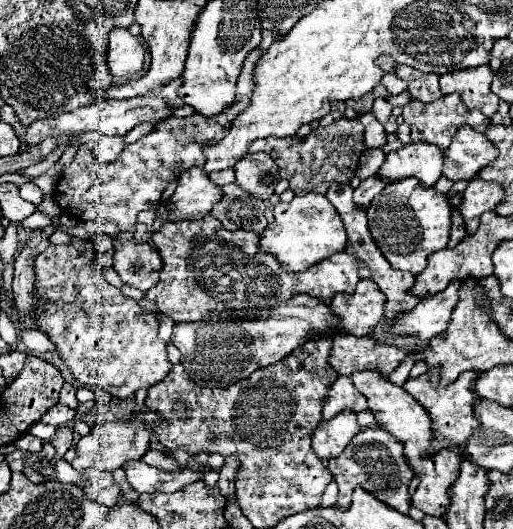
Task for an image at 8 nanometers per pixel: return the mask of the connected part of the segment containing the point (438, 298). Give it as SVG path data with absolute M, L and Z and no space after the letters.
M452 281L448 289L436 293L432 297L422 299L414 311L402 313L394 323L390 333L392 335L416 335L420 339L442 337L444 329L448 329L448 321L452 309L456 307L460 291L460 281Z

